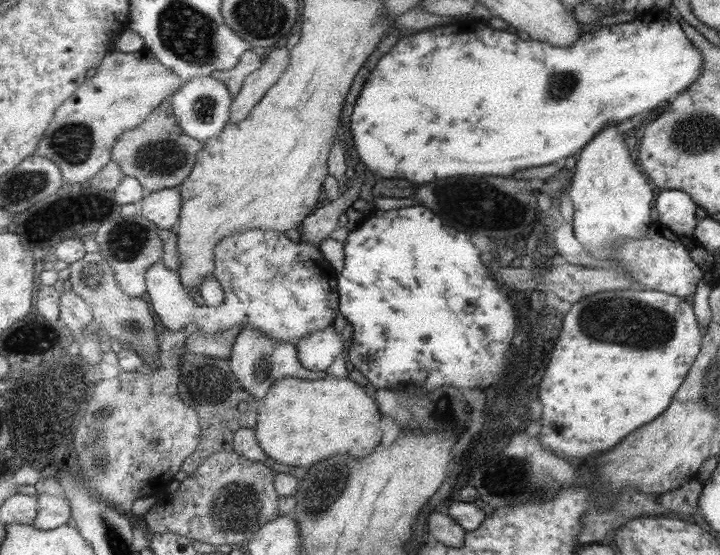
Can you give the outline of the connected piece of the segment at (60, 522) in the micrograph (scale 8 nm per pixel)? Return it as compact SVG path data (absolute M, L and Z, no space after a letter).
M42 494L37 498L38 512L33 528L56 529L71 523L71 507L66 498Z

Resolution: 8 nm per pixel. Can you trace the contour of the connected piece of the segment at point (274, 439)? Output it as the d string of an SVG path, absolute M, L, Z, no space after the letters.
M330 374L311 381L296 377L278 380L270 387L269 394L261 401L254 429L258 444L270 460L286 466L312 466L316 464L314 460L320 462L340 452L348 452L352 456L362 458L370 454L376 448L376 444L380 444L382 440L380 412L378 412L376 402L366 394L364 387L358 386L356 382L352 382L352 379L338 379Z

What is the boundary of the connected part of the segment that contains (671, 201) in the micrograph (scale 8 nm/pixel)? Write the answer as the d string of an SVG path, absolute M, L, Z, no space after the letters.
M659 190L657 198L658 218L656 222L663 224L668 233L675 236L691 236L695 231L699 218L696 215L698 205L692 197L680 190Z

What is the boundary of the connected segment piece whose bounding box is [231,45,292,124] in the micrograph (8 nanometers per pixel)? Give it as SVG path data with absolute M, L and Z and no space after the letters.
M284 45L267 52L265 62L246 78L238 96L233 98L231 122L242 122L250 115L250 111L261 102L266 92L289 70L290 62L290 51Z

